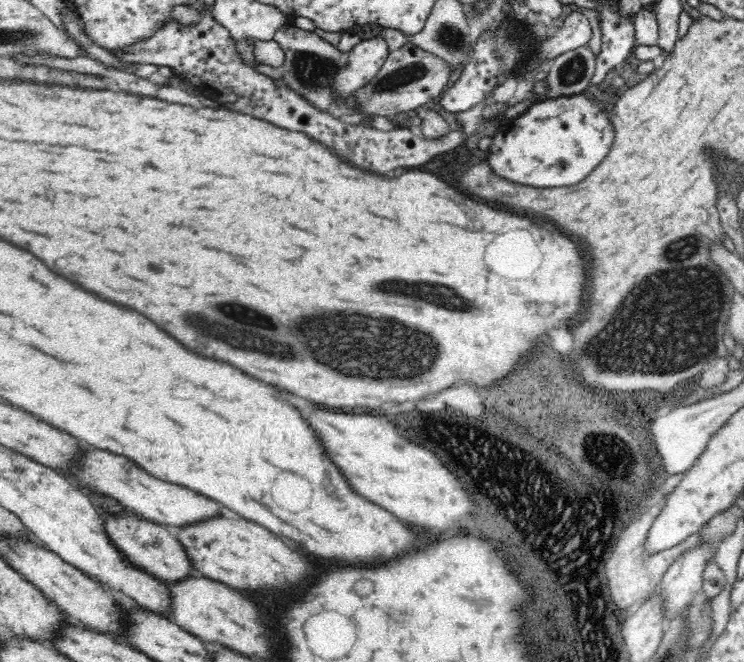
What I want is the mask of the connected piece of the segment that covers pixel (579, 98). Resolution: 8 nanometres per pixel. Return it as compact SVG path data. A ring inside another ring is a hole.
M584 94L557 97L534 103L527 110L502 124L488 148L486 162L494 170L494 174L508 178L518 184L528 184L536 188L554 188L554 186L572 186L584 180L594 166L604 160L610 150L614 136L612 123L608 121L609 108L604 102L594 103Z

